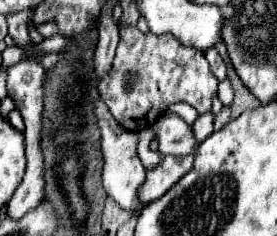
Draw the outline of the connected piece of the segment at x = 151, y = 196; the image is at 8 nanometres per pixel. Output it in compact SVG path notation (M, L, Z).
M194 154L182 158L164 156L158 170L148 170L146 186L142 186L142 202L148 204L164 196L186 172L192 170L192 164L194 164Z

